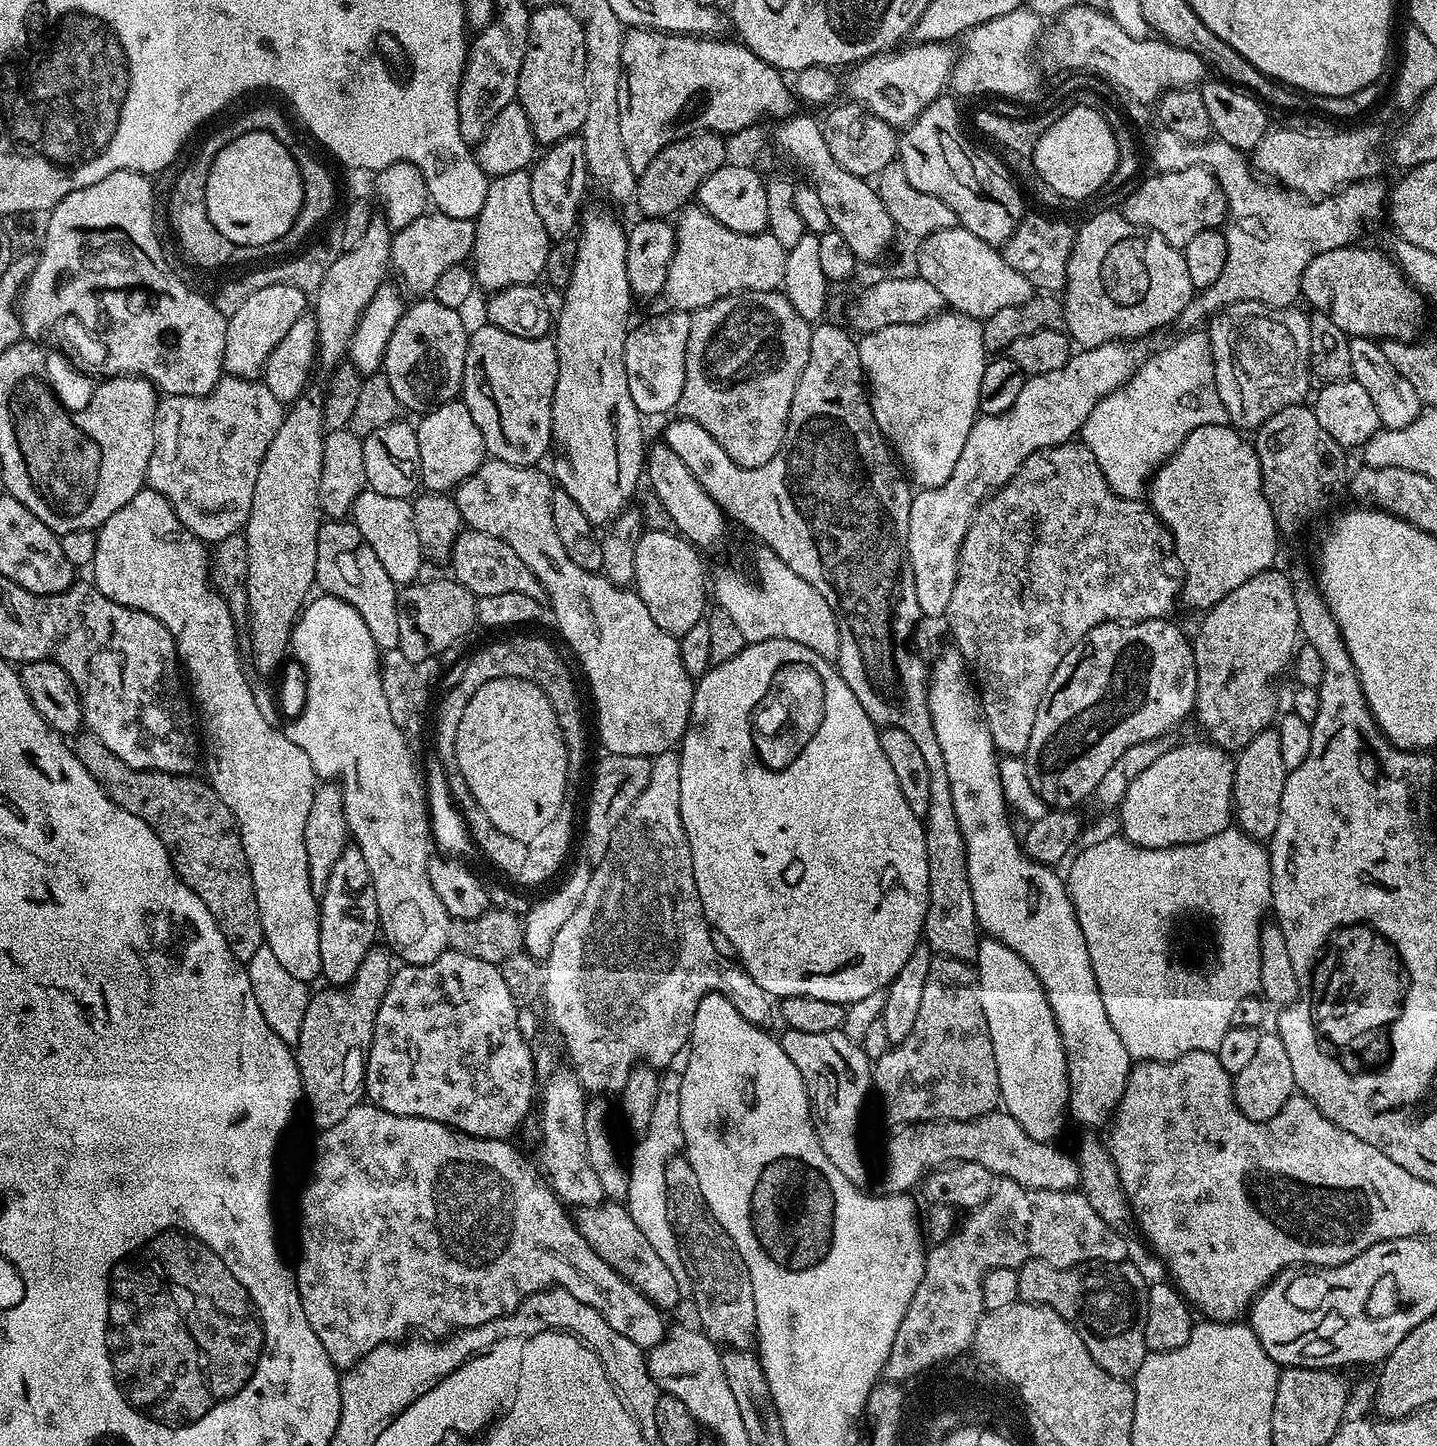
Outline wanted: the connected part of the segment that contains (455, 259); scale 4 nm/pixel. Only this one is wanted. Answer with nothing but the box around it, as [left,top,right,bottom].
[391,210,475,294]

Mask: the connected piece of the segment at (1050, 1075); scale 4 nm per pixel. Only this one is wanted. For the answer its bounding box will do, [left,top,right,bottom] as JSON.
[974,938,1068,1141]

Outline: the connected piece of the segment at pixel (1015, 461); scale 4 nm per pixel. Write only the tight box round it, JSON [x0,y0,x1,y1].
[908,340,1146,617]

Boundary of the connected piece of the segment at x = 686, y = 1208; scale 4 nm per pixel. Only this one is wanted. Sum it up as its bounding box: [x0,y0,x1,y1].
[667,1158,756,1349]

